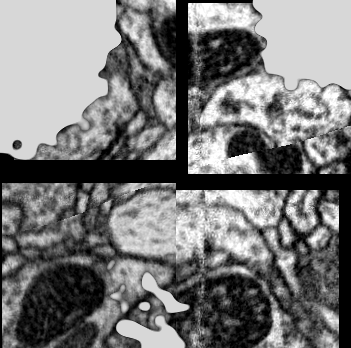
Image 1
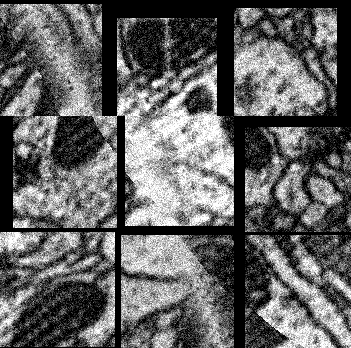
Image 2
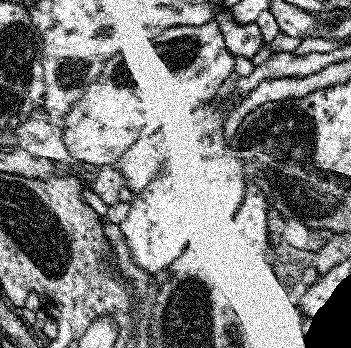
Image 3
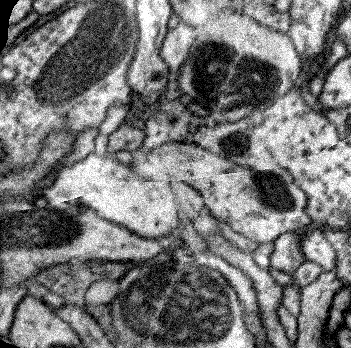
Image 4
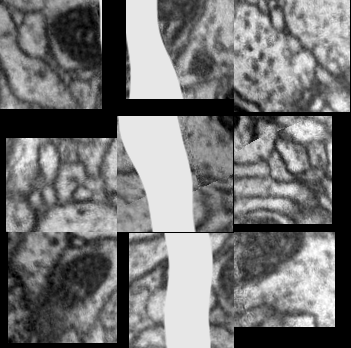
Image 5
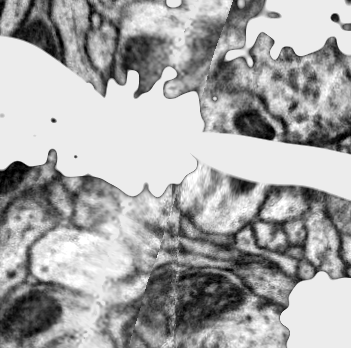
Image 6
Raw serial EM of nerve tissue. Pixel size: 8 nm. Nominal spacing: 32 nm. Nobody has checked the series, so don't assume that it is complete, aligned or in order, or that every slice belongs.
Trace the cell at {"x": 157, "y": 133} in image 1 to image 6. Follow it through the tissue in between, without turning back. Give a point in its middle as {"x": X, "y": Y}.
{"x": 93, "y": 207}

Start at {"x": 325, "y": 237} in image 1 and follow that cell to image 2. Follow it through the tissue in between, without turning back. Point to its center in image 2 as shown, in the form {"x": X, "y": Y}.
{"x": 314, "y": 215}

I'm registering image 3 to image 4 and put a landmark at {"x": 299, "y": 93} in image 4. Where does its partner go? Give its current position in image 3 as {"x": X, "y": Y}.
{"x": 30, "y": 4}

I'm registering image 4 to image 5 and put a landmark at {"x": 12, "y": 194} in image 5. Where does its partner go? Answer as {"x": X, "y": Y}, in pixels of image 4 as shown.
{"x": 72, "y": 119}

